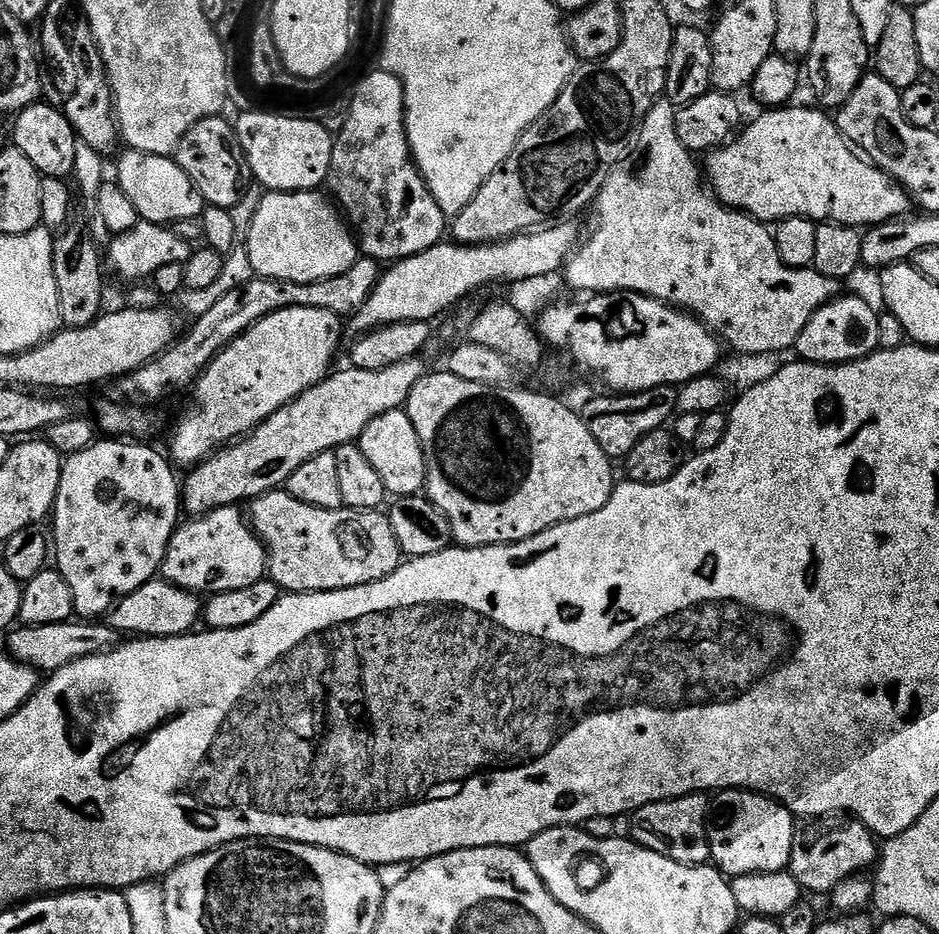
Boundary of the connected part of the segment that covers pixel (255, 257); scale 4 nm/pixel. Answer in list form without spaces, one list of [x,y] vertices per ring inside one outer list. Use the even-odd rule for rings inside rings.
[[[313,190],[261,195],[260,205],[251,213],[248,228],[246,224],[250,266],[254,266],[257,277],[305,284],[346,274],[346,270],[354,266],[358,258],[358,241],[353,229],[334,207],[333,201],[323,200],[320,194]]]

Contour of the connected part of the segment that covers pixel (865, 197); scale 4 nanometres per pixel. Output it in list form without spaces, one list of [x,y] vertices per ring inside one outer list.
[[[816,106],[796,107],[761,111],[761,116],[748,129],[745,127],[739,135],[707,157],[706,180],[720,203],[747,212],[761,222],[804,216],[808,220],[845,224],[851,228],[885,224],[887,220],[899,220],[901,216],[909,215],[908,191],[853,148],[827,111]]]

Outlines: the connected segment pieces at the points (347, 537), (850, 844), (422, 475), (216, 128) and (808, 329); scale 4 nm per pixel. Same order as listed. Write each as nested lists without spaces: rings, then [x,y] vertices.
[[[287,490],[268,492],[251,501],[247,508],[246,516],[252,531],[264,541],[268,553],[267,579],[274,581],[285,593],[341,592],[344,588],[357,588],[378,582],[394,574],[394,570],[401,566],[402,553],[398,538],[394,536],[394,526],[390,526],[383,511],[345,507],[322,510],[318,506],[306,506],[298,502],[298,498],[294,498]]]
[[[808,822],[805,826],[797,827],[794,834],[794,846],[790,850],[790,862],[787,871],[792,873],[801,889],[808,892],[824,892],[831,894],[842,882],[851,876],[867,873],[878,860],[878,840],[865,824],[848,822],[841,828],[832,828],[823,832],[815,828],[815,823]]]
[[[390,410],[382,414],[382,418],[374,418],[370,426],[358,441],[362,454],[366,454],[374,470],[382,477],[388,496],[419,496],[426,488],[426,469],[422,442],[418,442],[418,434],[414,430],[414,422],[410,422],[407,411]]]
[[[223,115],[211,116],[186,130],[182,142],[176,148],[174,159],[178,166],[182,166],[182,170],[186,170],[186,174],[190,174],[205,205],[236,210],[243,205],[254,181],[233,121],[224,119]]]
[[[841,295],[832,301],[831,304],[824,304],[810,318],[810,322],[806,322],[806,326],[802,330],[802,334],[796,339],[794,349],[795,355],[800,356],[801,361],[810,364],[849,364],[855,360],[866,358],[872,352],[880,348],[878,342],[878,322],[880,321],[880,312],[872,309],[866,301],[860,296]]]

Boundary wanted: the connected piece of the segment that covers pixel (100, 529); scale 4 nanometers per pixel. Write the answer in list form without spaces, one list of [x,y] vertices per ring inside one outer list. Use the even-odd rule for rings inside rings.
[[[100,438],[86,450],[69,456],[63,461],[60,470],[60,481],[58,482],[56,506],[50,516],[50,525],[52,524],[50,536],[54,541],[55,567],[62,574],[62,578],[66,578],[66,582],[70,586],[70,594],[74,594],[75,615],[85,620],[95,621],[97,618],[107,617],[108,613],[119,604],[122,598],[134,594],[134,590],[146,586],[146,582],[155,580],[161,575],[166,552],[170,546],[170,538],[175,534],[178,525],[181,523],[182,484],[178,476],[176,480],[177,469],[173,467],[169,457],[163,451],[161,451],[162,453],[155,452],[154,449],[147,448],[144,444],[147,443],[129,442],[124,438]]]

